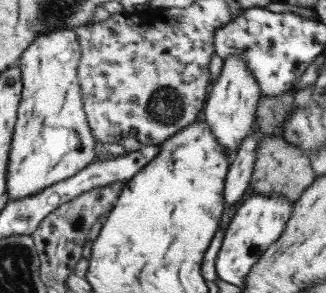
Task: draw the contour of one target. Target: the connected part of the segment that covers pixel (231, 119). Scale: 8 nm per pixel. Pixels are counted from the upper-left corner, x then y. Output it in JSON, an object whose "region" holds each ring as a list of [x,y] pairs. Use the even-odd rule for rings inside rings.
{"region":[[[232,53],[223,59],[218,78],[213,81],[207,99],[201,111],[201,118],[207,121],[210,132],[218,141],[223,152],[231,159],[237,151],[239,144],[251,133],[256,125],[256,105],[260,100],[260,89],[247,70],[244,59],[240,53]]]}

